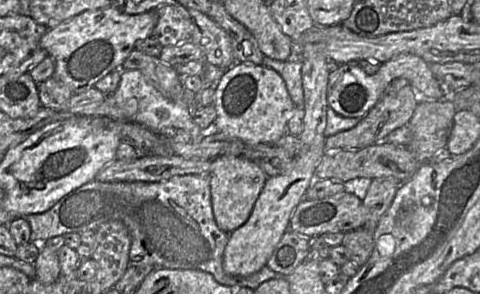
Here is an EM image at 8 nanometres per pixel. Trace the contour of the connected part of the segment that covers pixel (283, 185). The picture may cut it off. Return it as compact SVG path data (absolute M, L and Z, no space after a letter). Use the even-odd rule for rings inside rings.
M306 43L300 50L302 61L302 87L305 110L303 130L298 136L301 149L295 156L293 168L282 175L267 177L248 220L229 233L229 240L223 255L223 269L233 277L247 277L266 265L282 236L289 229L290 218L297 205L315 180L315 169L326 152L325 128L327 125L327 85L329 70L323 44Z

